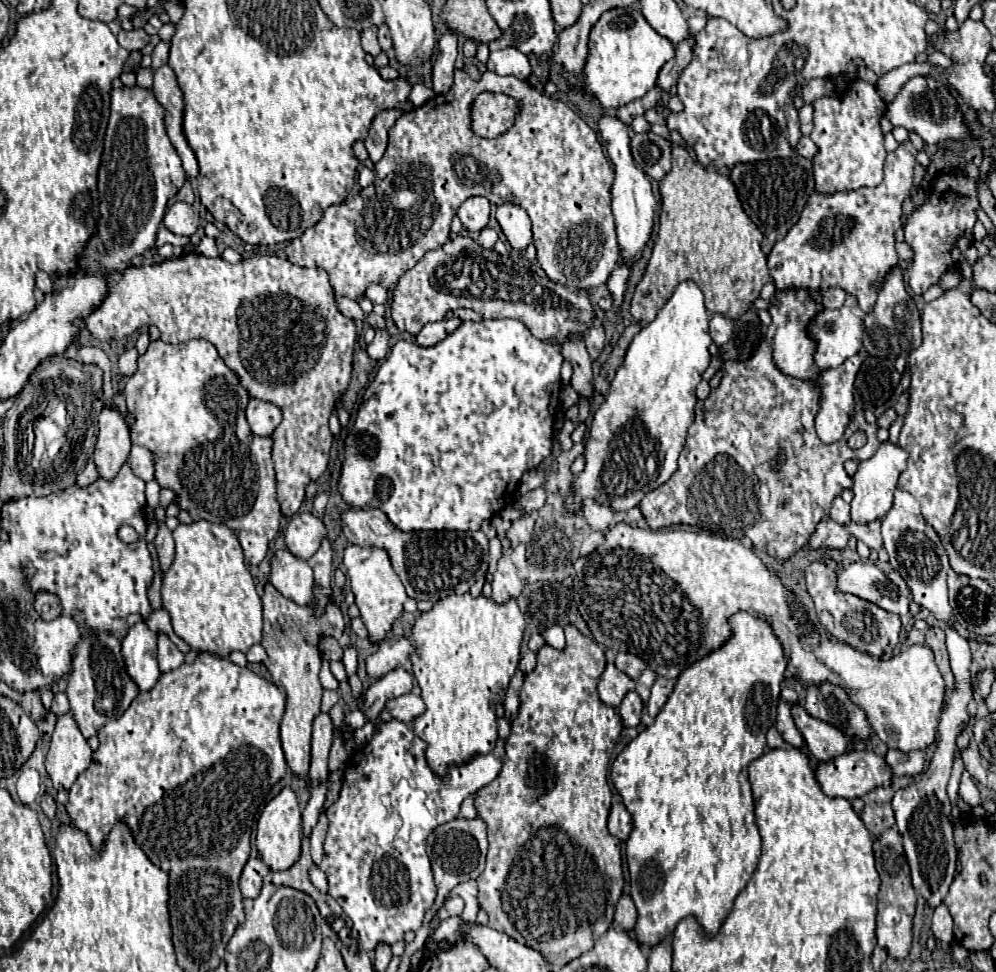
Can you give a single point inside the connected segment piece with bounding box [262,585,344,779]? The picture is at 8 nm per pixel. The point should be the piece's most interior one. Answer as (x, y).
(291, 633)

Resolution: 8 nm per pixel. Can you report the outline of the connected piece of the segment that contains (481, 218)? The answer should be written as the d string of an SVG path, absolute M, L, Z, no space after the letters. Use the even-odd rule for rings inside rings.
M470 197L458 209L458 219L470 233L482 231L488 225L488 215L490 215L490 203L486 197Z

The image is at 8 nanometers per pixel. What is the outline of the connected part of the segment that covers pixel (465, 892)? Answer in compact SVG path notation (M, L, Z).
M476 880L466 881L466 884L462 883L459 884L458 887L454 887L454 889L448 893L448 897L454 895L458 895L458 897L464 899L464 903L466 903L464 913L462 913L464 921L474 923L474 921L476 921L476 913L478 913L478 887Z

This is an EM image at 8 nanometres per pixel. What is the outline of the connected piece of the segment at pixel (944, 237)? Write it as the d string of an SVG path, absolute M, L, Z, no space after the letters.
M956 173L952 177L942 175L936 181L936 189L930 193L926 203L910 215L908 225L904 227L904 235L906 243L914 251L914 259L908 269L910 287L914 293L924 293L930 285L938 283L948 269L956 267L962 261L962 253L970 247L976 209L980 207L976 195L976 183L970 181L964 173Z

